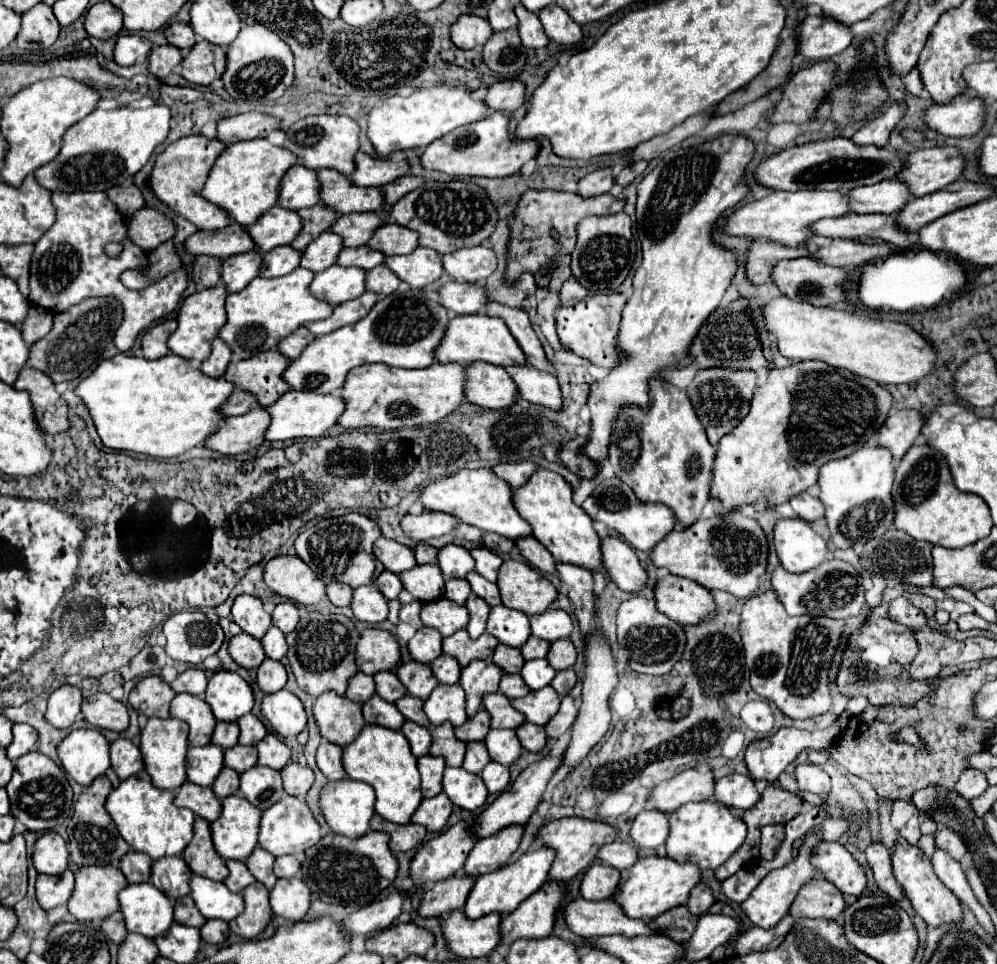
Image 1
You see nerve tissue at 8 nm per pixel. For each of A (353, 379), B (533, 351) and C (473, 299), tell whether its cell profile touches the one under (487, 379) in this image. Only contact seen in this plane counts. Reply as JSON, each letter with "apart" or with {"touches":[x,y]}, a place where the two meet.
{"A":{"touches":[464,381]},"B":"apart","C":"apart"}

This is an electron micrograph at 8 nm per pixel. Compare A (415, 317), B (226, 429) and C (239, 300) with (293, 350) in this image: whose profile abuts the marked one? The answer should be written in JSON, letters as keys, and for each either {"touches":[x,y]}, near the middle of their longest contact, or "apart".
{"A":{"touches":[303,349]},"B":"apart","C":{"touches":[287,334]}}

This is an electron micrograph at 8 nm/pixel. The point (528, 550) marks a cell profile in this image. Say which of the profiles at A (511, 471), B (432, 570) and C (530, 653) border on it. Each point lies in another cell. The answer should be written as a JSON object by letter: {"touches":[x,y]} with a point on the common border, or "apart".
{"A":"apart","B":"apart","C":"apart"}

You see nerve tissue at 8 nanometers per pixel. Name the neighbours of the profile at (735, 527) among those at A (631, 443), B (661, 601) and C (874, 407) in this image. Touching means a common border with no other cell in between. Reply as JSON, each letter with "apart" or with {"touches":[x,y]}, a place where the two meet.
{"A":{"touches":[688,526]},"B":{"touches":[690,579]},"C":{"touches":[728,514]}}

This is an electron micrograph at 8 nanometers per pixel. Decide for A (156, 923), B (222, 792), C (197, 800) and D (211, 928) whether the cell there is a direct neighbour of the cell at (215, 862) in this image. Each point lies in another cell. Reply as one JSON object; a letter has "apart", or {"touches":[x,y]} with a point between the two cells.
{"A":"apart","B":"apart","C":{"touches":[204,818]},"D":"apart"}

